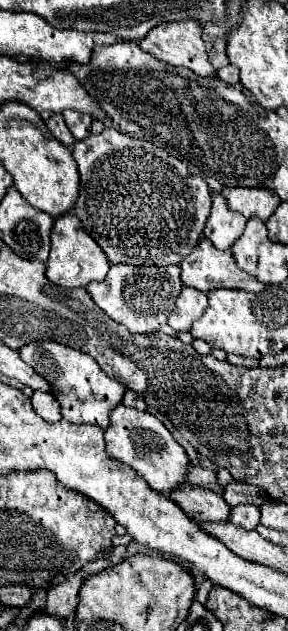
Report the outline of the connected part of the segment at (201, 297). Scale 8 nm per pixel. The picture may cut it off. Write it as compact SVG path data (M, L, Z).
M183 288L177 298L177 306L167 322L177 332L189 332L191 324L201 318L205 308L207 308L205 292L197 292L193 288Z

